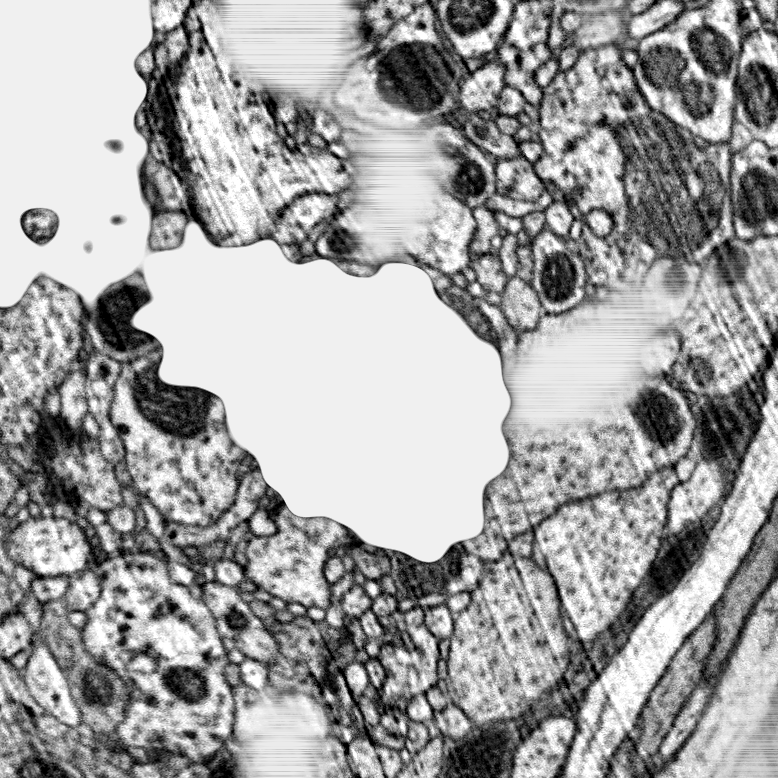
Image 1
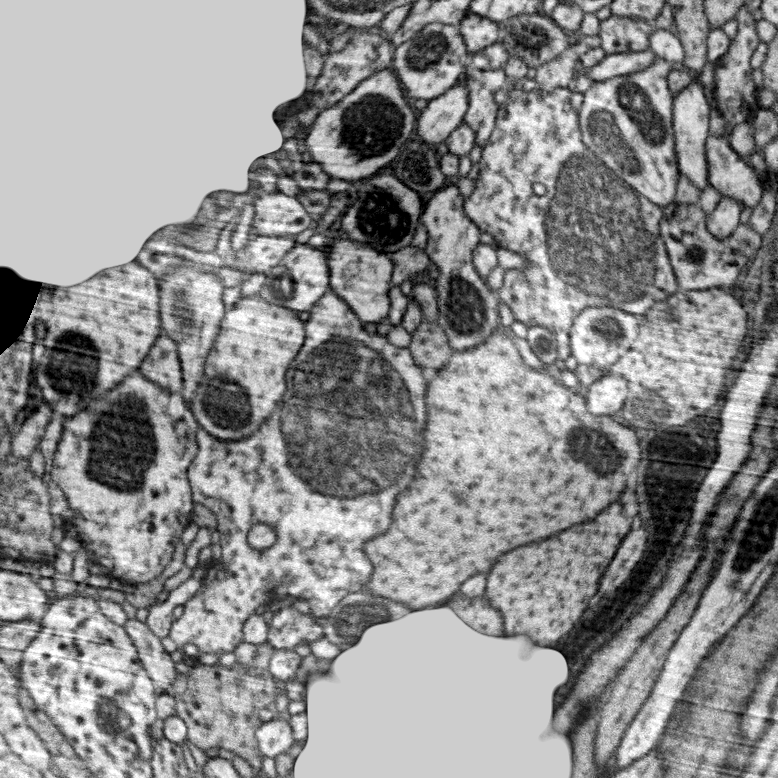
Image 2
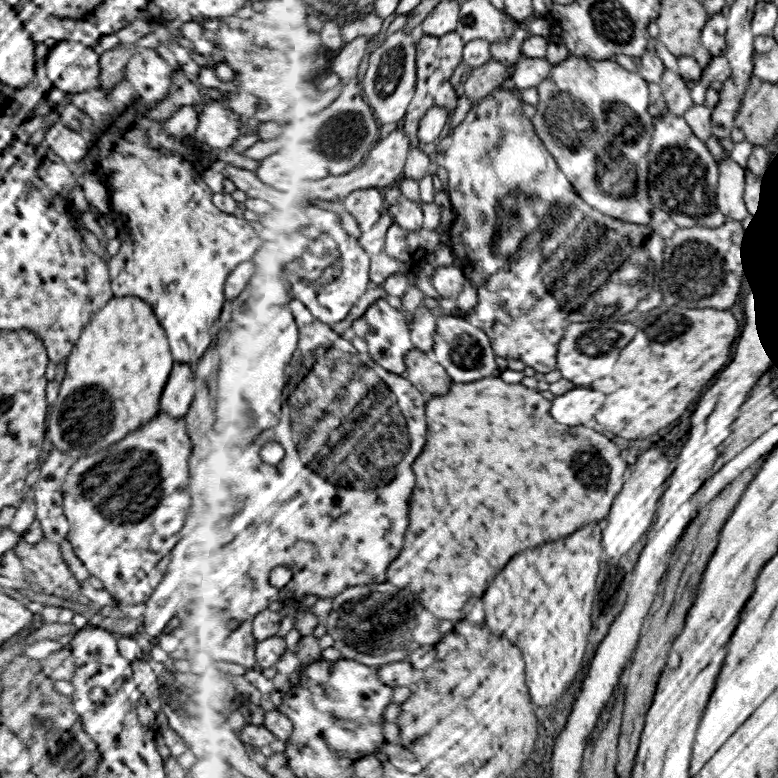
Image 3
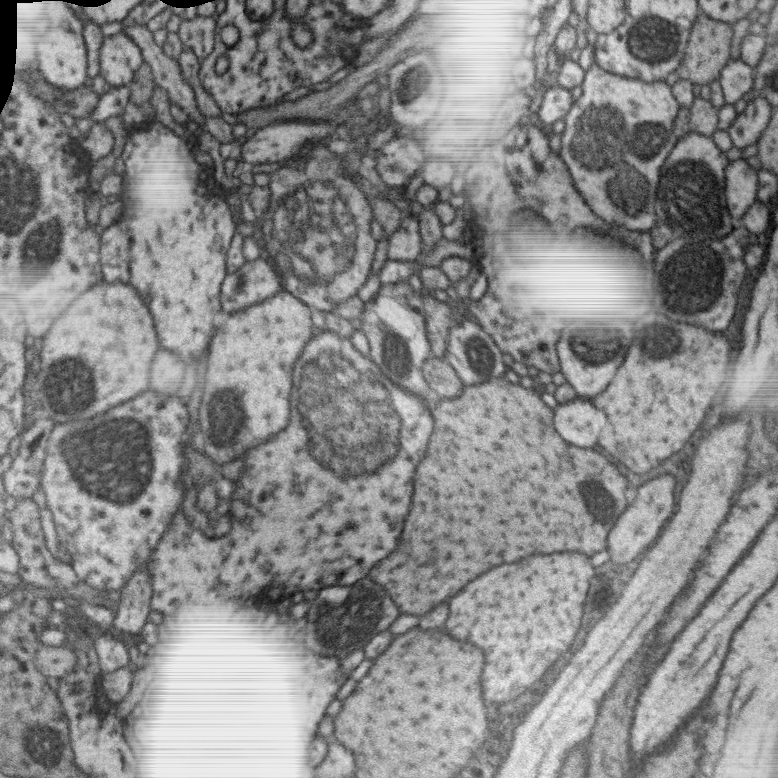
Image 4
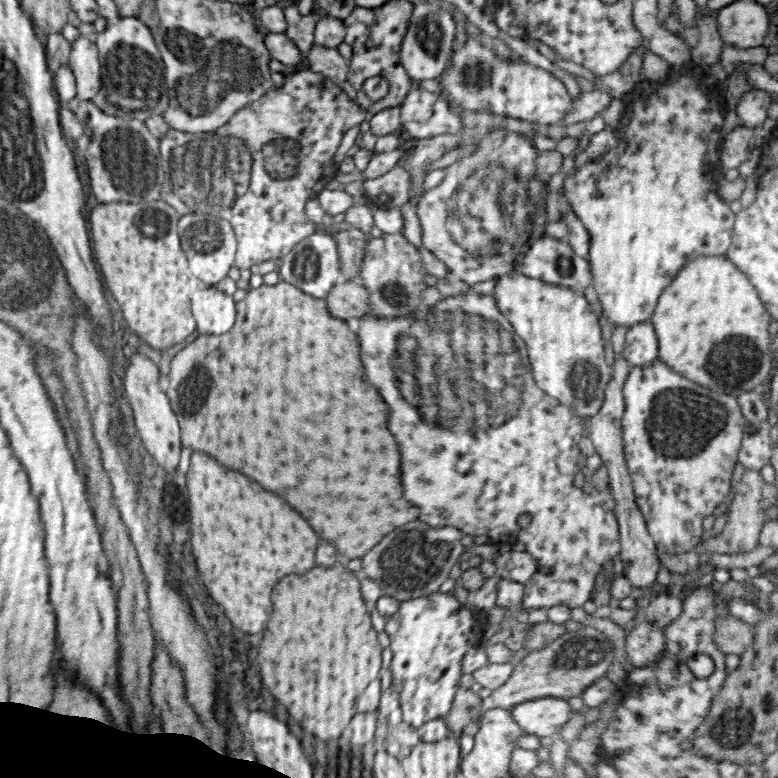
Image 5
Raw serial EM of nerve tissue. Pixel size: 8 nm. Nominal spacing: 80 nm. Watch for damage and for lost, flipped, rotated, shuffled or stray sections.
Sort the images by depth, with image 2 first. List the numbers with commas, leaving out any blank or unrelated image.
2, 1, 3, 5, 4

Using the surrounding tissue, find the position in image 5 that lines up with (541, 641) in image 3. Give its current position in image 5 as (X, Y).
(254, 569)

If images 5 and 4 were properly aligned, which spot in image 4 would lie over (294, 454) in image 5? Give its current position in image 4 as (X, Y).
(488, 523)

